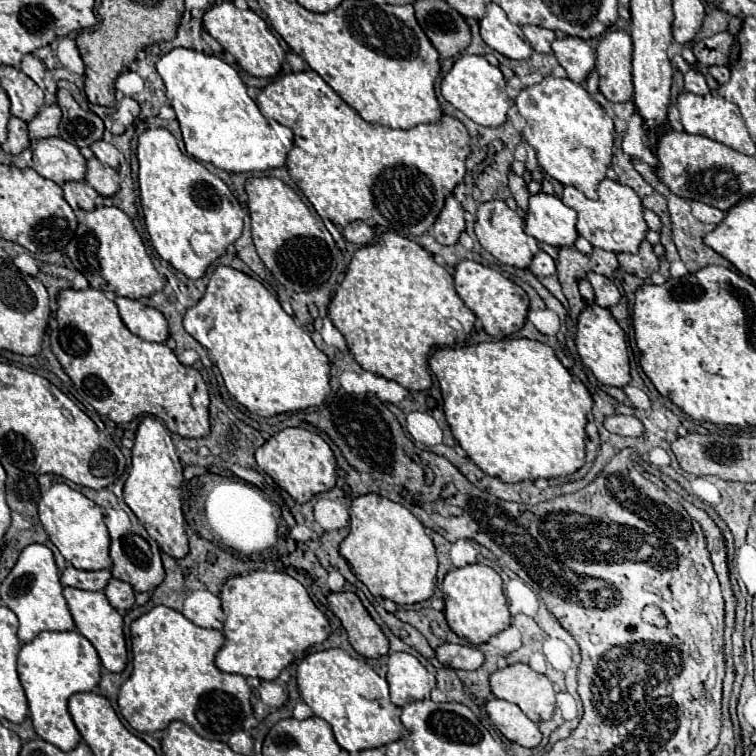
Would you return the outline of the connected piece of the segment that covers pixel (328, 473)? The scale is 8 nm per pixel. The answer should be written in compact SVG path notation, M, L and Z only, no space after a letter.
M285 428L277 432L261 448L257 448L255 458L257 470L269 474L273 482L297 502L307 502L311 496L331 490L337 480L337 462L331 448L323 438L305 428Z

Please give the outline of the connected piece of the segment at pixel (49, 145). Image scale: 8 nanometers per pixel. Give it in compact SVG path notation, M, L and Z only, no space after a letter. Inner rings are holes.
M45 138L41 140L45 146L37 154L33 154L33 168L43 176L53 180L55 184L63 186L65 182L81 182L85 178L85 158L81 156L79 148L73 146L71 142L65 142L63 138Z

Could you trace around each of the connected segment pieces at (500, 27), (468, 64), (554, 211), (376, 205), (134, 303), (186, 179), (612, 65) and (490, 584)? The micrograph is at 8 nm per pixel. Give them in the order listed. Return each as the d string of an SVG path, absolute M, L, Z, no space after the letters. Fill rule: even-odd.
M497 4L487 6L487 14L479 22L481 26L481 38L485 44L499 54L511 58L511 60L527 60L533 54L533 48L527 40L521 38L519 28L509 22L503 8Z
M461 56L441 82L441 94L457 110L481 126L501 126L507 120L507 110L513 100L505 92L505 78L497 66L491 66L483 56Z
M537 194L529 198L529 212L525 218L525 232L539 242L565 248L575 246L577 240L577 212L565 206L557 196Z
M303 70L303 72L291 72L291 74L285 74L281 76L279 80L271 82L269 86L265 86L259 96L257 96L257 106L261 110L261 114L265 118L273 118L277 120L279 124L287 126L293 130L295 134L295 140L293 140L293 150L289 152L287 156L287 170L289 170L289 176L293 178L293 182L299 186L299 190L307 196L307 200L313 204L313 208L317 210L317 214L321 218L327 218L331 220L335 226L341 226L345 228L347 224L355 222L355 220L361 220L365 222L367 226L383 226L387 230L393 230L397 232L399 236L421 236L425 232L429 232L429 228L435 224L443 204L445 204L445 196L449 196L453 192L453 188L463 182L463 176L465 176L465 158L469 156L469 134L465 130L465 126L457 120L457 118L451 118L451 116L441 116L441 120L437 124L419 124L411 130L395 130L395 128L387 128L387 126L381 126L381 124L371 124L371 122L365 122L317 72L313 70Z
M115 298L115 304L125 326L139 338L157 344L163 344L169 338L167 320L159 310L131 298Z
M165 128L145 130L139 136L137 158L139 158L139 188L141 188L143 216L155 250L163 260L167 260L175 270L183 272L187 278L201 278L207 266L215 262L225 252L225 248L241 236L243 210L237 198L219 176L211 174L199 160L183 154L177 146L175 136Z
M625 30L609 32L597 44L599 92L609 102L627 102L633 98L631 52L631 36Z
M469 564L463 568L453 568L443 578L443 592L445 592L443 598L445 618L449 622L449 628L457 636L467 638L475 646L487 642L491 636L503 632L511 624L509 606L501 588L501 576L485 564Z

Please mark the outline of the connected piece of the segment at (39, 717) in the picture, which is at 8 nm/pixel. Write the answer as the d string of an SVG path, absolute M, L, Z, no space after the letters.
M41 632L29 644L21 646L17 672L29 702L29 716L37 736L55 744L61 750L73 750L81 742L67 710L69 696L77 692L91 692L99 684L101 660L93 644L79 632Z

